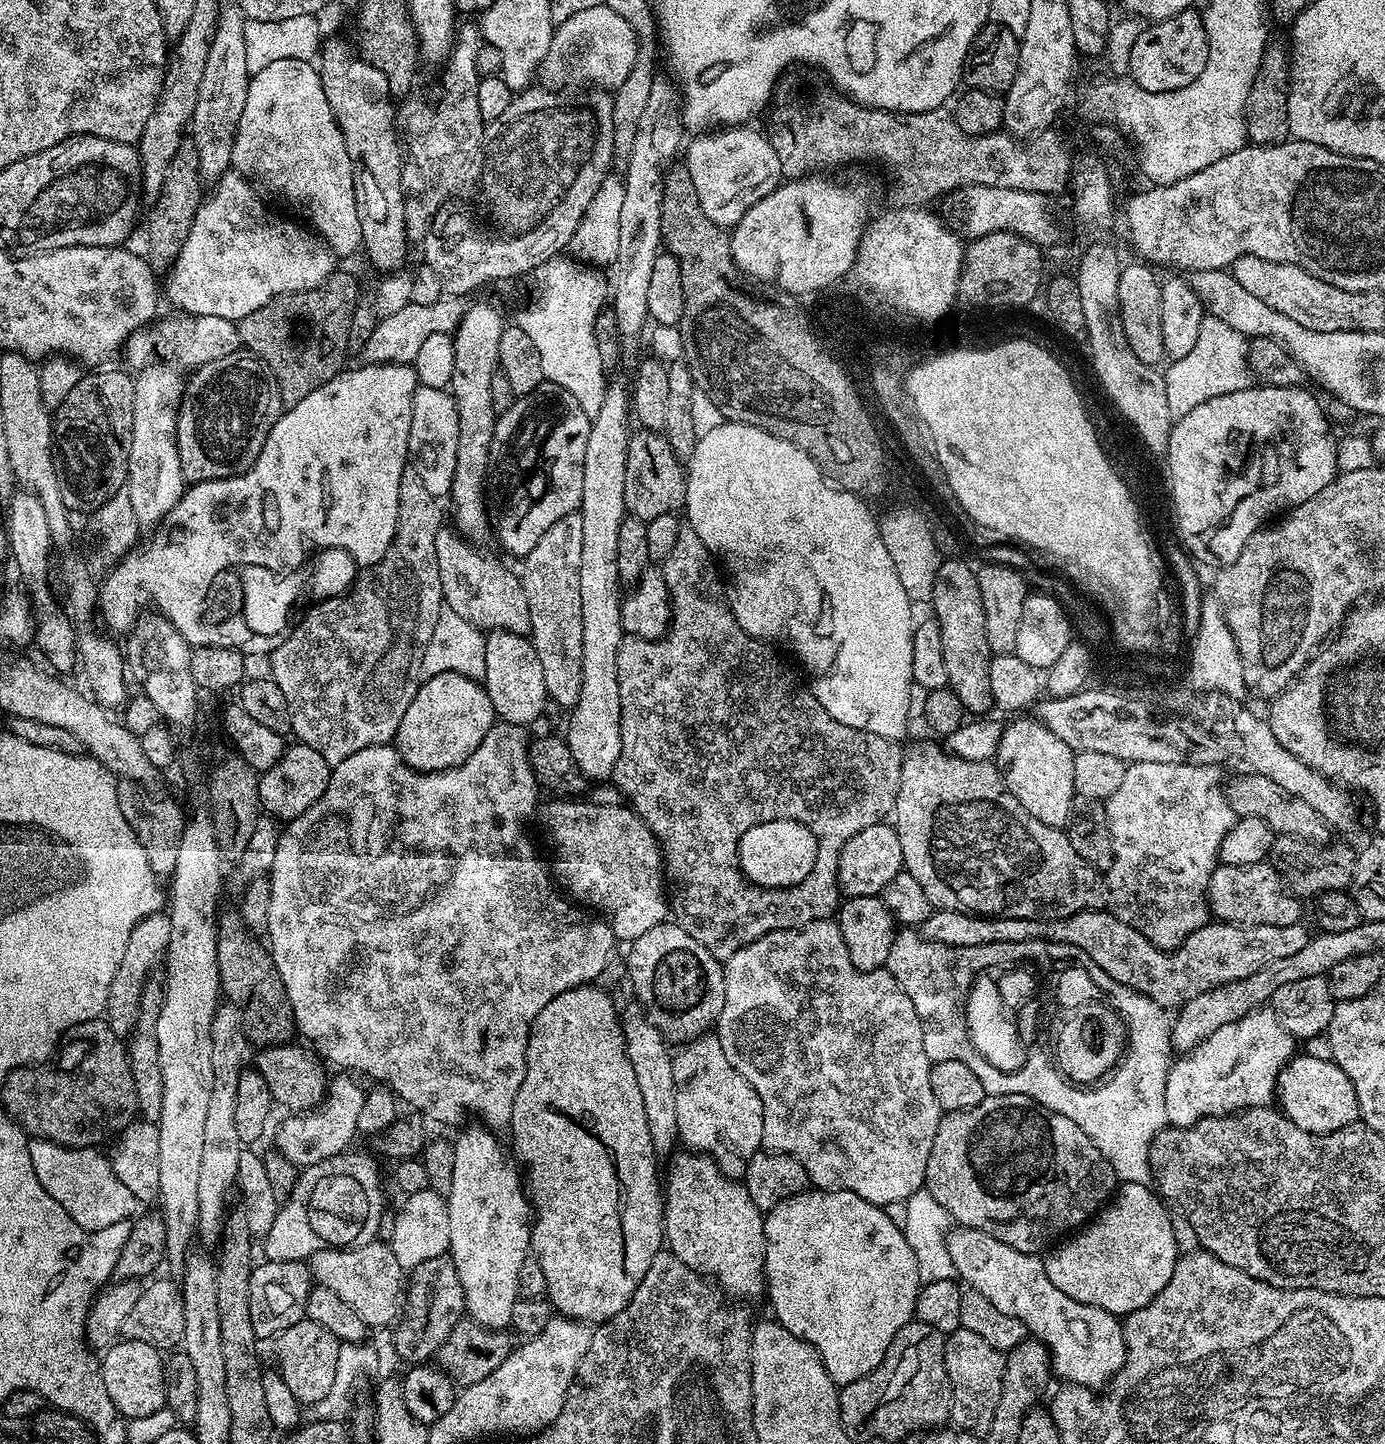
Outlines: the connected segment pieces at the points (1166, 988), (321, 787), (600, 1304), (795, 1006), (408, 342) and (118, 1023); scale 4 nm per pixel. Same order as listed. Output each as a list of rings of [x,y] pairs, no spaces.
[[[936,910],[926,922],[919,925],[918,931],[925,940],[933,940],[951,948],[973,948],[983,944],[1001,944],[1002,942],[1022,943],[1027,940],[1045,939],[1053,944],[1072,948],[1081,948],[1079,951],[1089,956],[1114,982],[1135,992],[1141,992],[1146,998],[1158,1002],[1167,1010],[1179,1010],[1186,1001],[1200,994],[1206,994],[1218,986],[1226,986],[1230,982],[1238,982],[1242,978],[1250,978],[1250,974],[1258,974],[1258,970],[1267,964],[1282,962],[1282,958],[1290,958],[1306,946],[1310,932],[1304,929],[1303,923],[1294,926],[1246,926],[1245,924],[1225,924],[1223,922],[1209,922],[1203,924],[1190,938],[1186,938],[1171,950],[1154,946],[1134,926],[1122,922],[1111,910],[1089,910],[1079,912],[1074,916],[1067,916],[1061,920],[1027,920],[1026,918],[1010,918],[1009,916],[977,916],[971,912],[950,912]]]
[[[299,742],[289,743],[282,759],[270,766],[270,770],[259,773],[257,788],[261,809],[280,822],[298,818],[306,810],[310,810],[310,806],[314,806],[314,802],[318,802],[322,794],[326,794],[332,770],[333,765],[328,764],[326,758],[318,754],[318,750]]]
[[[586,983],[581,984],[579,988],[566,990],[550,998],[550,1002],[546,1002],[542,1009],[542,1014],[534,1018],[526,1046],[526,1074],[522,1078],[522,1086],[518,1086],[518,1098],[514,1098],[510,1125],[512,1144],[520,1155],[519,1163],[526,1173],[526,1191],[534,1213],[530,1252],[536,1257],[538,1266],[542,1266],[542,1275],[546,1277],[546,1299],[559,1315],[589,1326],[603,1324],[626,1307],[634,1290],[638,1290],[642,1278],[646,1278],[650,1262],[654,1262],[665,1243],[662,1176],[661,1173],[660,1176],[656,1173],[658,1153],[650,1138],[650,1126],[646,1126],[646,1106],[642,1102],[642,1093],[638,1091],[634,1066],[630,1066],[630,1058],[626,1058],[626,1046],[620,1025],[621,1013],[618,1011],[618,1004],[616,1008],[615,1002],[602,989],[596,987],[600,986]]]
[[[835,919],[815,920],[804,928],[779,928],[777,932],[766,934],[738,950],[729,960],[723,961],[726,1002],[722,1006],[720,1019],[714,1025],[714,1034],[730,1058],[730,1066],[754,1086],[764,1107],[762,1145],[769,1152],[781,1152],[793,1156],[803,1166],[809,1181],[820,1190],[853,1192],[866,1202],[889,1206],[903,1205],[908,1199],[924,1188],[926,1162],[930,1156],[930,1146],[938,1130],[942,1109],[930,1090],[930,1070],[933,1061],[928,1059],[924,1045],[924,1026],[914,1010],[910,998],[906,998],[898,982],[884,968],[873,972],[860,972],[850,962],[846,942],[842,942],[842,930]]]
[[[442,298],[430,306],[418,306],[410,303],[389,317],[379,317],[374,326],[374,334],[366,342],[364,349],[358,353],[365,365],[370,364],[412,364],[422,342],[430,334],[452,334],[460,325],[464,316],[465,305],[456,298]]]
[[[165,911],[155,912],[148,915],[134,930],[131,931],[130,939],[126,944],[126,951],[122,954],[121,965],[114,976],[114,981],[107,991],[107,1006],[105,1019],[108,1025],[120,1039],[127,1039],[136,1027],[137,1014],[140,1012],[141,994],[149,976],[160,961],[167,955],[170,942],[170,920]]]

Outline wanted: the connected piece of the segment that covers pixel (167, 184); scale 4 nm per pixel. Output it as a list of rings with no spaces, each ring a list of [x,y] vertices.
[[[185,138],[174,153],[170,166],[166,166],[166,178],[162,182],[162,190],[151,205],[152,213],[148,216],[148,252],[147,259],[153,272],[164,274],[171,269],[178,258],[186,238],[190,234],[190,226],[196,217],[196,211],[206,195],[206,184],[200,175],[198,150],[190,138]]]

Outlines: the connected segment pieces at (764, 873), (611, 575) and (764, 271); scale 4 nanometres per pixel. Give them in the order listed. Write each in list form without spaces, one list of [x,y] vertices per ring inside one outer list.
[[[775,820],[750,826],[740,839],[740,870],[744,879],[760,888],[789,888],[806,878],[818,862],[818,838],[797,820]]]
[[[613,379],[606,390],[606,398],[602,398],[602,410],[598,410],[596,416],[591,417],[590,438],[586,438],[586,462],[582,466],[582,498],[580,499],[579,513],[582,518],[582,559],[578,561],[578,595],[582,598],[582,694],[578,694],[578,702],[570,710],[572,716],[568,720],[568,749],[574,754],[574,762],[578,762],[578,770],[589,781],[605,780],[612,775],[614,766],[618,762],[618,754],[622,750],[622,730],[620,729],[620,691],[618,690],[618,646],[623,642],[626,635],[622,626],[622,614],[620,602],[622,599],[622,581],[618,574],[618,530],[622,530],[622,522],[626,515],[624,506],[624,491],[626,490],[626,458],[628,457],[628,442],[630,439],[630,392],[620,380]]]
[[[827,175],[803,176],[801,180],[785,179],[766,198],[759,200],[737,224],[740,231],[734,231],[735,254],[740,264],[764,279],[779,280],[786,288],[809,289],[828,283],[828,280],[848,266],[856,246],[860,226],[870,216],[868,210],[868,188],[852,180],[843,184],[840,180],[828,180]]]

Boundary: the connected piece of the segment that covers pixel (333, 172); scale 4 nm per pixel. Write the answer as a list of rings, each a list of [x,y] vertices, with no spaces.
[[[282,58],[266,70],[251,73],[246,90],[246,107],[238,122],[234,138],[232,168],[245,176],[261,193],[273,196],[292,208],[297,208],[303,219],[318,233],[321,240],[337,257],[348,256],[362,244],[362,222],[358,222],[358,202],[354,194],[354,170],[342,130],[326,102],[320,74],[315,63],[294,58]]]

